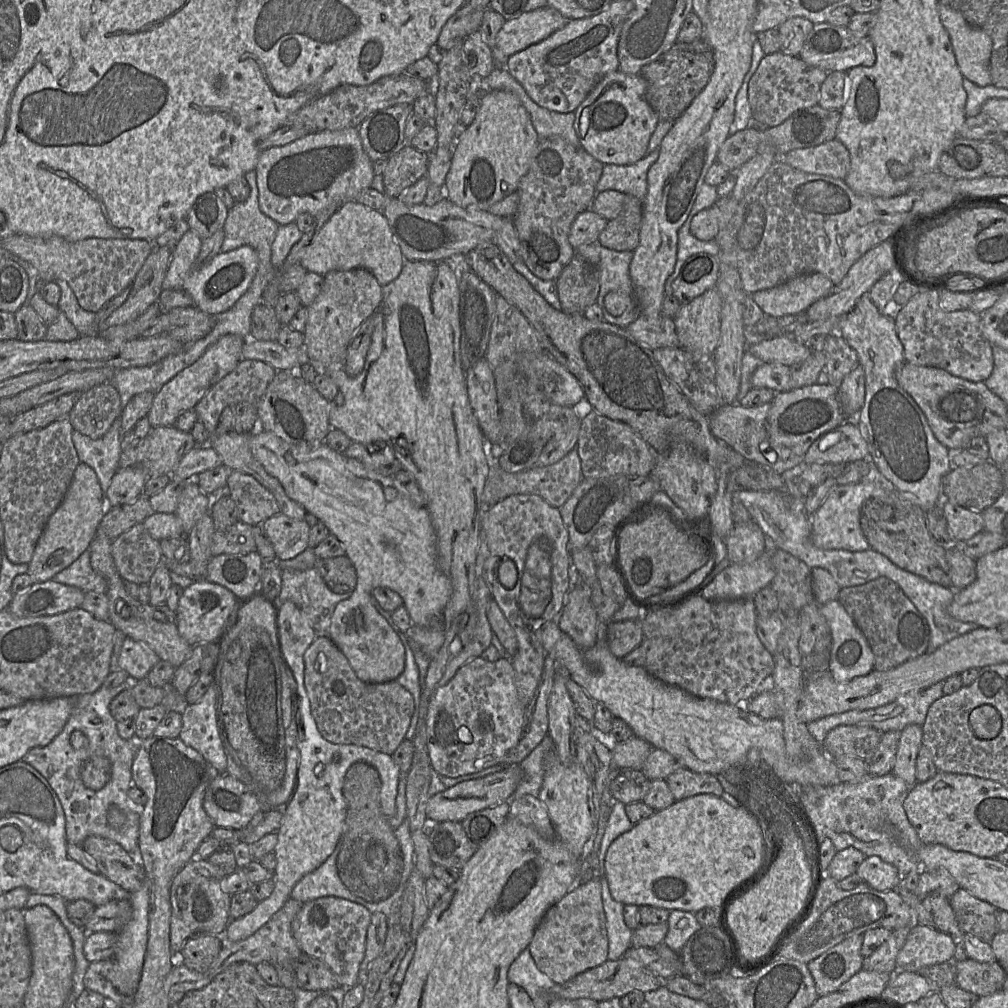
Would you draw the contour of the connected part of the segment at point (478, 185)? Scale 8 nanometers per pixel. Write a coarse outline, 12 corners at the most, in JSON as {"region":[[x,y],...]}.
{"region":[[480,91],[448,198],[489,211],[517,191],[538,136],[515,94]]}

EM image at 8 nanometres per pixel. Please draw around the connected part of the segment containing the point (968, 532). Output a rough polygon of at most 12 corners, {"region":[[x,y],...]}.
{"region":[[943,500],[948,528],[958,542],[984,530],[980,511]]}

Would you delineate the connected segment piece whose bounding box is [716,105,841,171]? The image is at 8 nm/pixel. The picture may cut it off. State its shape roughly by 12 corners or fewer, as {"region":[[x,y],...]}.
{"region":[[814,105],[773,128],[730,134],[716,161],[731,171],[761,147],[778,157],[836,138],[841,111]]}

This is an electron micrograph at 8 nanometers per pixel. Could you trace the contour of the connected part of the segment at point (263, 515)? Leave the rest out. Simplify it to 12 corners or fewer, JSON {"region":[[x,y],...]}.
{"region":[[232,470],[225,487],[238,519],[260,526],[281,513],[253,476]]}

